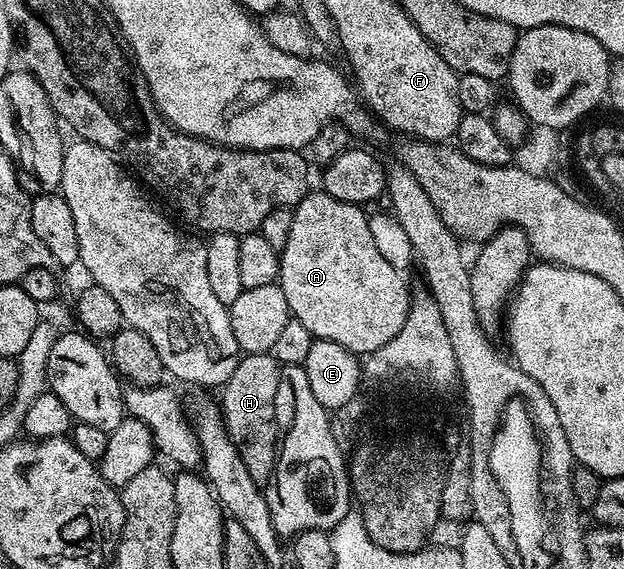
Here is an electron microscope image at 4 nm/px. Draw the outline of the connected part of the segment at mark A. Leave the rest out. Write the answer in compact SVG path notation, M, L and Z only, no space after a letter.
M309 191L308 195L302 197L292 208L290 238L286 238L286 246L280 252L280 279L278 281L282 292L286 296L286 302L289 303L291 319L302 322L302 326L306 326L306 330L310 330L310 334L315 339L338 342L338 346L357 354L371 354L378 351L382 346L386 346L386 342L390 342L390 338L394 338L398 334L398 330L402 330L402 326L408 317L408 306L410 303L410 288L408 292L407 282L400 277L399 270L384 257L383 250L376 245L376 240L372 237L372 228L368 225L364 212L365 209L361 205L347 204L338 198L334 198L326 191Z

